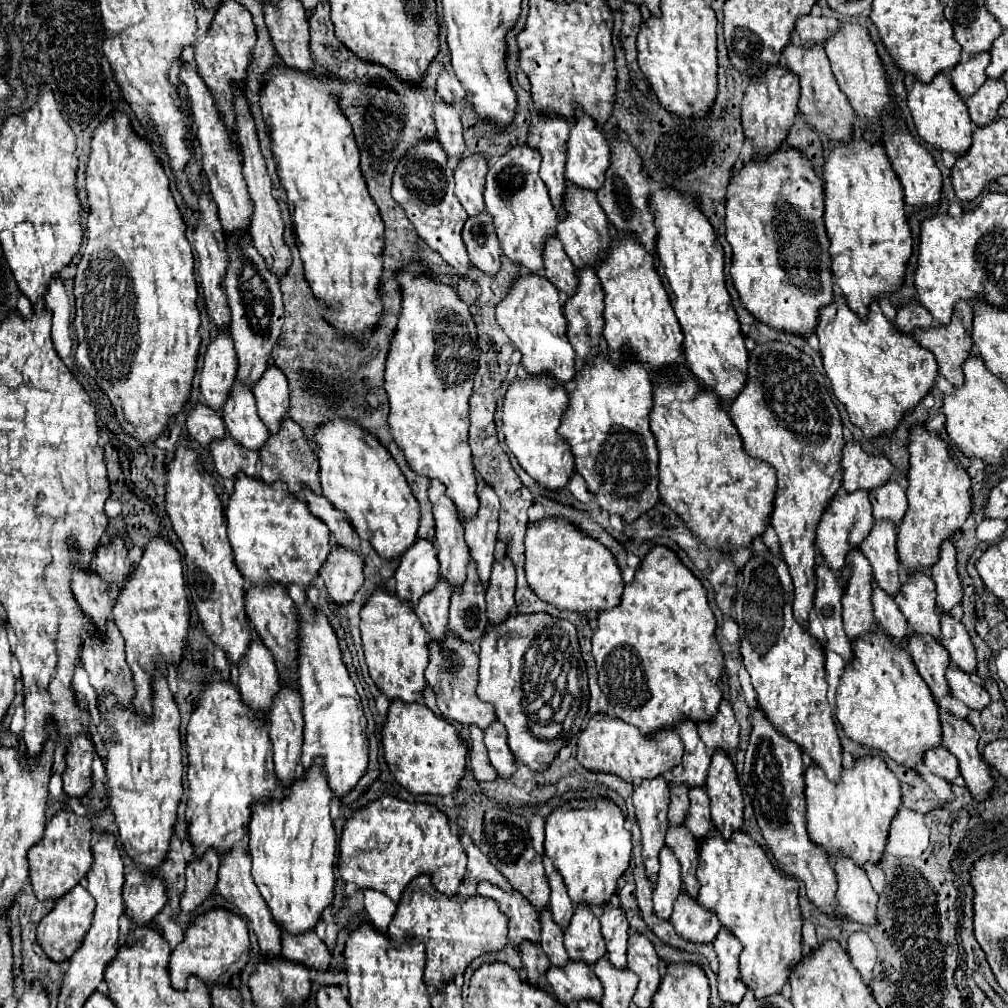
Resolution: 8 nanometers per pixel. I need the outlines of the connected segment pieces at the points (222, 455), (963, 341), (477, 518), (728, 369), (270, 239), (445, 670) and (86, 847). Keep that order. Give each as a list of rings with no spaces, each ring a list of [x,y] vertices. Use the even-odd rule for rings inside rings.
[[[231,434],[209,444],[209,450],[215,460],[215,470],[225,478],[235,478],[237,472],[245,472],[247,476],[255,476],[255,464],[259,454],[255,450],[247,450],[245,446],[237,446]]]
[[[959,302],[947,326],[935,324],[931,326],[931,330],[915,330],[911,334],[921,346],[925,346],[935,354],[939,372],[953,386],[963,384],[961,366],[973,348],[971,322],[973,322],[973,306],[969,302]]]
[[[485,482],[485,486],[479,492],[479,510],[477,510],[477,514],[463,520],[465,542],[467,542],[469,550],[471,550],[471,558],[477,562],[477,572],[479,572],[479,578],[481,578],[483,584],[487,584],[489,574],[491,574],[491,564],[493,564],[493,548],[495,548],[495,542],[497,542],[497,512],[499,512],[499,498],[497,498],[495,490],[491,490],[491,486],[487,486],[487,482]]]
[[[667,186],[651,192],[651,210],[655,210],[657,256],[663,282],[667,286],[671,306],[683,330],[685,362],[705,388],[711,388],[727,408],[747,380],[747,348],[739,328],[731,296],[723,276],[723,248],[717,246],[717,236],[699,212],[699,206]]]
[[[243,94],[243,98],[235,98],[235,124],[237,124],[237,134],[239,134],[239,146],[241,146],[241,156],[243,156],[243,178],[247,182],[247,192],[251,196],[251,204],[255,206],[255,218],[251,220],[251,238],[257,246],[257,250],[263,254],[267,266],[281,276],[289,264],[291,264],[291,250],[285,246],[283,242],[283,220],[279,214],[279,206],[275,202],[273,196],[273,188],[271,188],[271,178],[267,176],[265,170],[265,160],[263,154],[259,150],[259,142],[257,142],[257,130],[255,130],[255,122],[247,104],[247,98]]]
[[[447,630],[443,642],[429,644],[429,654],[431,656],[429,656],[429,666],[425,670],[425,680],[437,696],[437,706],[441,714],[461,724],[477,724],[479,728],[487,728],[495,720],[495,710],[491,710],[491,706],[481,702],[475,694],[479,656],[473,644],[463,642],[463,638],[455,638],[455,634]]]
[[[59,810],[45,828],[45,836],[29,850],[29,880],[39,900],[57,900],[91,870],[91,822],[71,810]]]

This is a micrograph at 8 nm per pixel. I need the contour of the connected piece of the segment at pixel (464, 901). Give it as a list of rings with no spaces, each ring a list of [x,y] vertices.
[[[421,874],[405,888],[389,924],[389,936],[393,942],[425,942],[425,982],[441,988],[457,974],[463,974],[475,956],[501,950],[507,944],[507,916],[493,898],[479,894],[475,898],[459,898],[459,894],[447,898],[433,888],[429,874]]]

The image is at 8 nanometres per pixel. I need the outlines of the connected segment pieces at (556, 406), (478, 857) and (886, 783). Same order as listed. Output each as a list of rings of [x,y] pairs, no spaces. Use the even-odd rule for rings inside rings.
[[[529,374],[525,380],[517,378],[509,384],[503,404],[503,432],[509,450],[515,454],[521,468],[533,476],[539,484],[549,490],[559,490],[569,482],[571,470],[575,470],[575,460],[571,458],[571,450],[567,450],[567,442],[559,438],[559,422],[561,414],[567,406],[567,390],[557,384],[551,376]]]
[[[469,842],[467,856],[469,856],[467,874],[465,874],[465,878],[463,878],[461,886],[459,886],[459,894],[461,896],[473,896],[473,894],[477,894],[475,888],[477,888],[477,882],[479,880],[489,880],[489,882],[501,886],[507,892],[513,890],[511,884],[507,882],[507,878],[503,878],[503,874],[499,874],[495,870],[495,866],[491,866],[487,854],[483,854],[475,842]]]
[[[867,754],[857,758],[851,768],[841,772],[839,782],[825,778],[823,770],[811,762],[805,770],[805,798],[807,830],[813,842],[823,846],[829,854],[843,850],[859,866],[865,862],[879,862],[885,850],[889,824],[901,806],[899,780],[881,756]]]

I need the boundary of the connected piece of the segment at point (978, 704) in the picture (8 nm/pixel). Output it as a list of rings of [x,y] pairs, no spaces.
[[[949,666],[947,668],[947,684],[951,690],[951,696],[965,702],[969,708],[981,710],[989,704],[989,694],[985,688],[981,688],[979,684],[975,684],[971,680],[971,676],[963,670],[959,670],[957,666]]]

